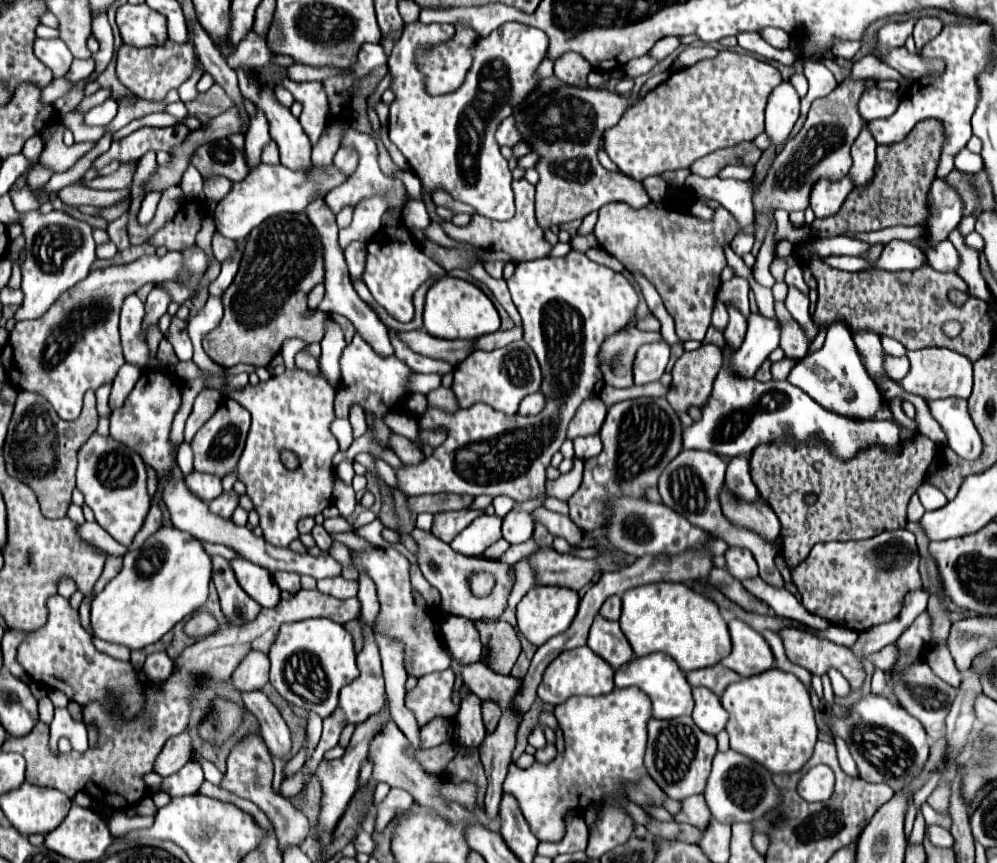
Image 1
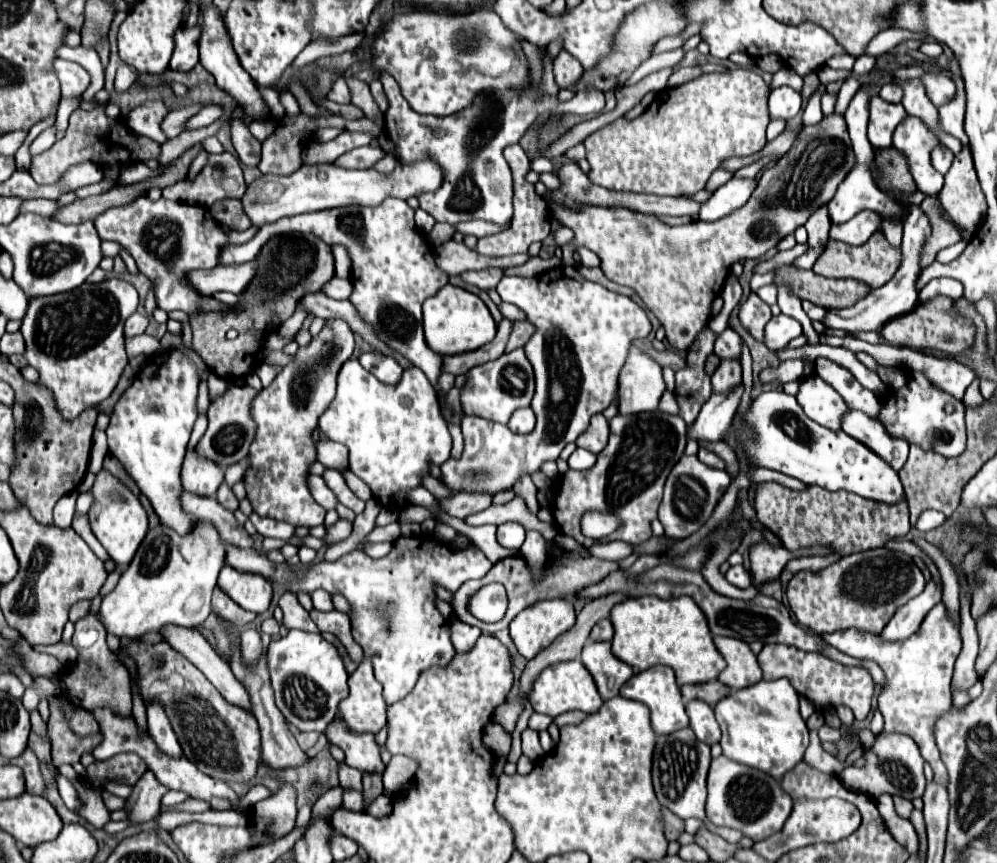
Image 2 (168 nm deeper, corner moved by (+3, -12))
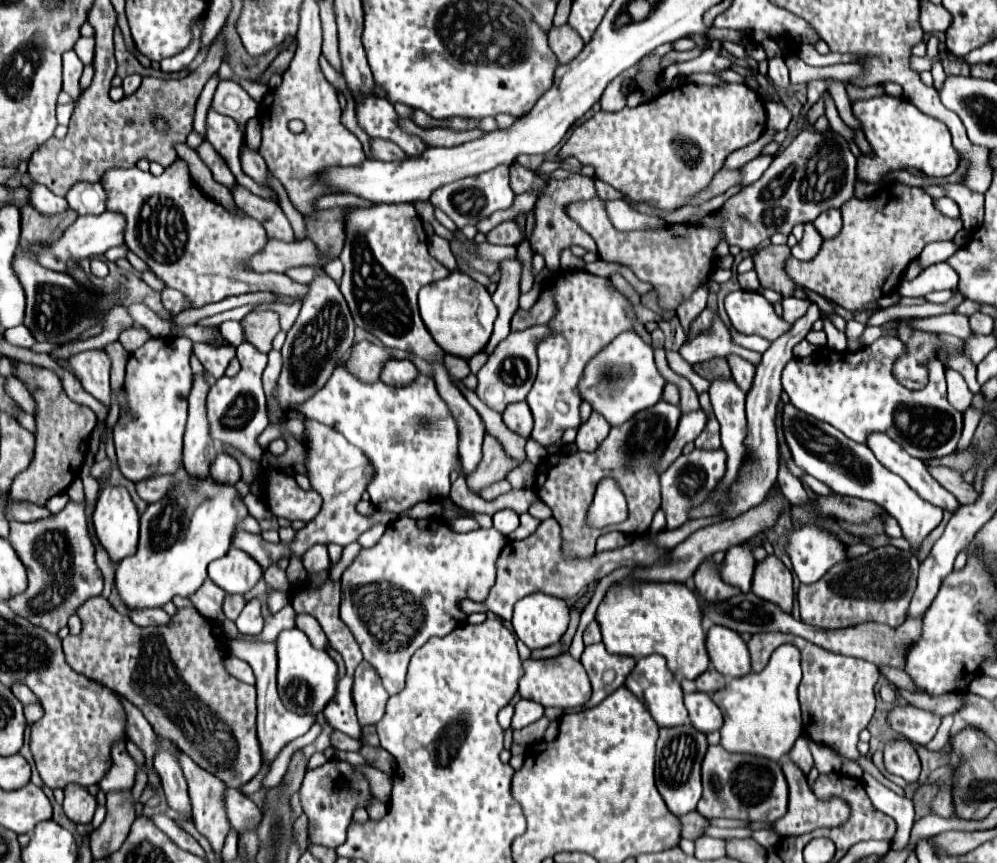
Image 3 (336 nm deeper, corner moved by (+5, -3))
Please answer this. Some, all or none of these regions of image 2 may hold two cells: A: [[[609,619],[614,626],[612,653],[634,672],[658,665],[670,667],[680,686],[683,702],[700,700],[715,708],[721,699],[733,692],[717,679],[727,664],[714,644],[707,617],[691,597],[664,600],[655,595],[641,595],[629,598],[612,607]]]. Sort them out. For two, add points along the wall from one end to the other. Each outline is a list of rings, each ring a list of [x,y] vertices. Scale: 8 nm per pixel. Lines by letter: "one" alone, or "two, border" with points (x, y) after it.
A: two, border (716, 679), (713, 678), (706, 682), (687, 683), (680, 686)

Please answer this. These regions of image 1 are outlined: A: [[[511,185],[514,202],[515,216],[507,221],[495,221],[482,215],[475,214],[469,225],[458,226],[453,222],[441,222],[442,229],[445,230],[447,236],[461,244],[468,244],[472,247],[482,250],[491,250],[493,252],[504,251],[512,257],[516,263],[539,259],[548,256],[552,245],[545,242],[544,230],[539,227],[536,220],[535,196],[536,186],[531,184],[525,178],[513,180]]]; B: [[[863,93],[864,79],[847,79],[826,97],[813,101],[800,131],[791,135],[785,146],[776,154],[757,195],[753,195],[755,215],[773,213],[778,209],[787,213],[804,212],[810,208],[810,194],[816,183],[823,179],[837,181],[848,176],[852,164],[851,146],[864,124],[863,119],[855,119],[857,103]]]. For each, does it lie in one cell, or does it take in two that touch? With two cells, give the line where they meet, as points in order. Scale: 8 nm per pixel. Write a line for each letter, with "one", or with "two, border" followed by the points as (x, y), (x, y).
A: one
B: one

